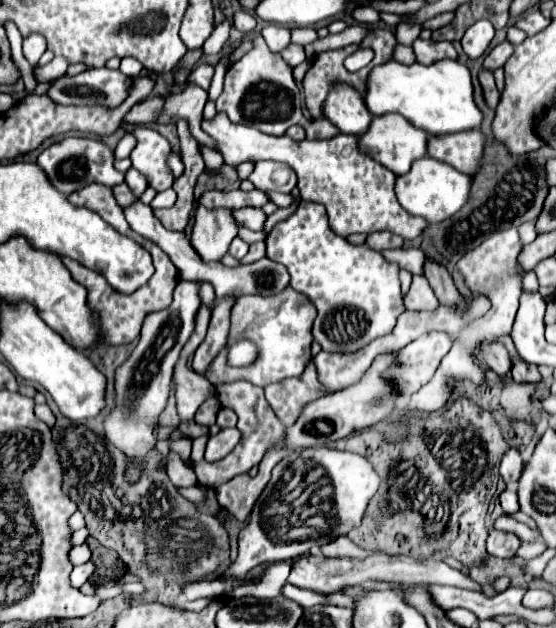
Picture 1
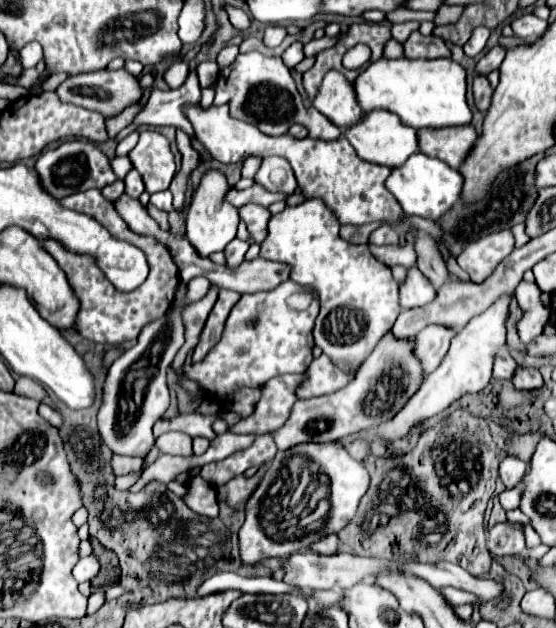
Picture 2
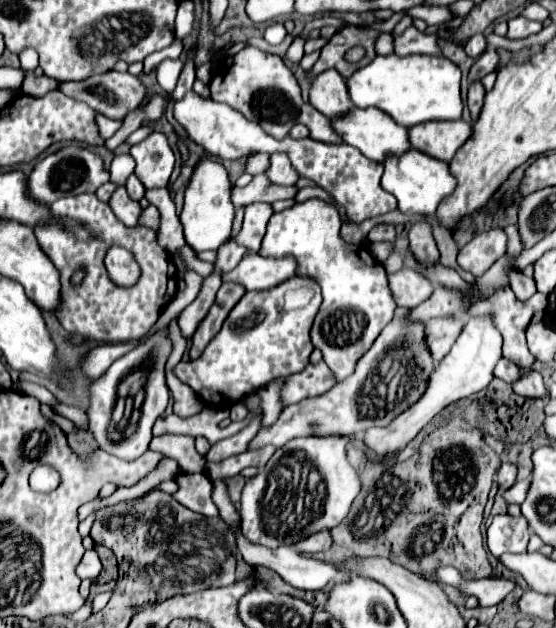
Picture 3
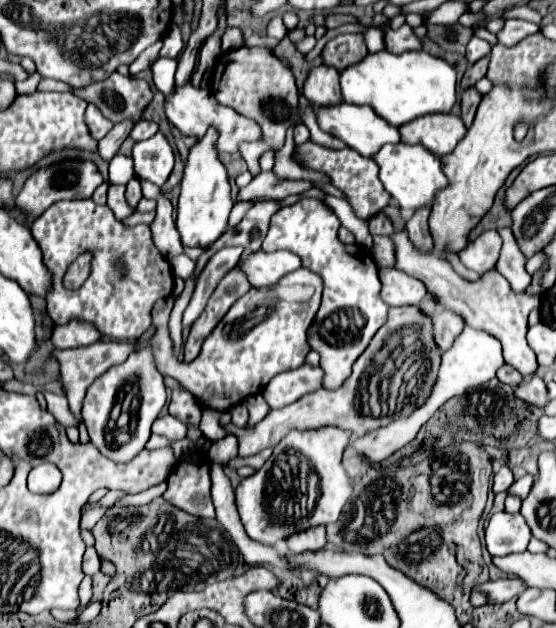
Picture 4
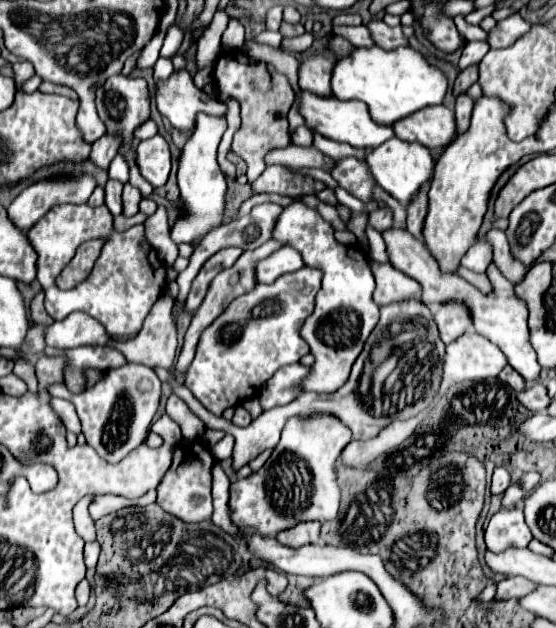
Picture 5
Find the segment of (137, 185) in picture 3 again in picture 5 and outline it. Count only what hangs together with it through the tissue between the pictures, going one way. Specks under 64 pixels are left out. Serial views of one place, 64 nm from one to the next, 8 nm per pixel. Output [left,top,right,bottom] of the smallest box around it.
[122,184,142,216]

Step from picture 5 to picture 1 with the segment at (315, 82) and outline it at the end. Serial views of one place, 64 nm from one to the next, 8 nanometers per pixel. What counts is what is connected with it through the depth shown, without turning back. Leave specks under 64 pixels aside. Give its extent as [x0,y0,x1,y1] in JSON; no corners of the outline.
[322,82,372,134]

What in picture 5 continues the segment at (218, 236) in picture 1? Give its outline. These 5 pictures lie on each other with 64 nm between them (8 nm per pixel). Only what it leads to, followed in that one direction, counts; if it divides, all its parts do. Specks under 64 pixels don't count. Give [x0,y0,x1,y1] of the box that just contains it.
[172,114,226,242]

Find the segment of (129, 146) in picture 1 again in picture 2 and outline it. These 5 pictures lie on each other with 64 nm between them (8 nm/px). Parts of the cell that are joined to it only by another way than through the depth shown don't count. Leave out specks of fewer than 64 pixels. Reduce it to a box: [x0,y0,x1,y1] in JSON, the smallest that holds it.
[116,132,140,156]

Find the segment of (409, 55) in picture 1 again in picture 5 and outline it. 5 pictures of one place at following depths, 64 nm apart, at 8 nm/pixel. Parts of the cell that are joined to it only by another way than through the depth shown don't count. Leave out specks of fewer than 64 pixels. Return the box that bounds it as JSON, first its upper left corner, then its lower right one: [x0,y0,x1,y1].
[332,26,374,46]

